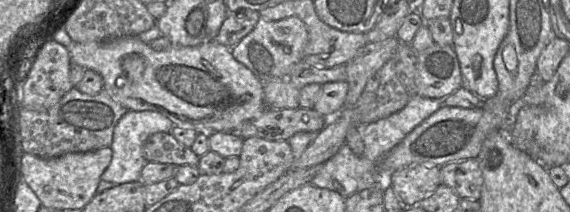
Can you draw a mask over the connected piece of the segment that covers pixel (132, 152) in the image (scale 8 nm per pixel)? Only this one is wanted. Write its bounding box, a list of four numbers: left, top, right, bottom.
[101,110,175,185]

